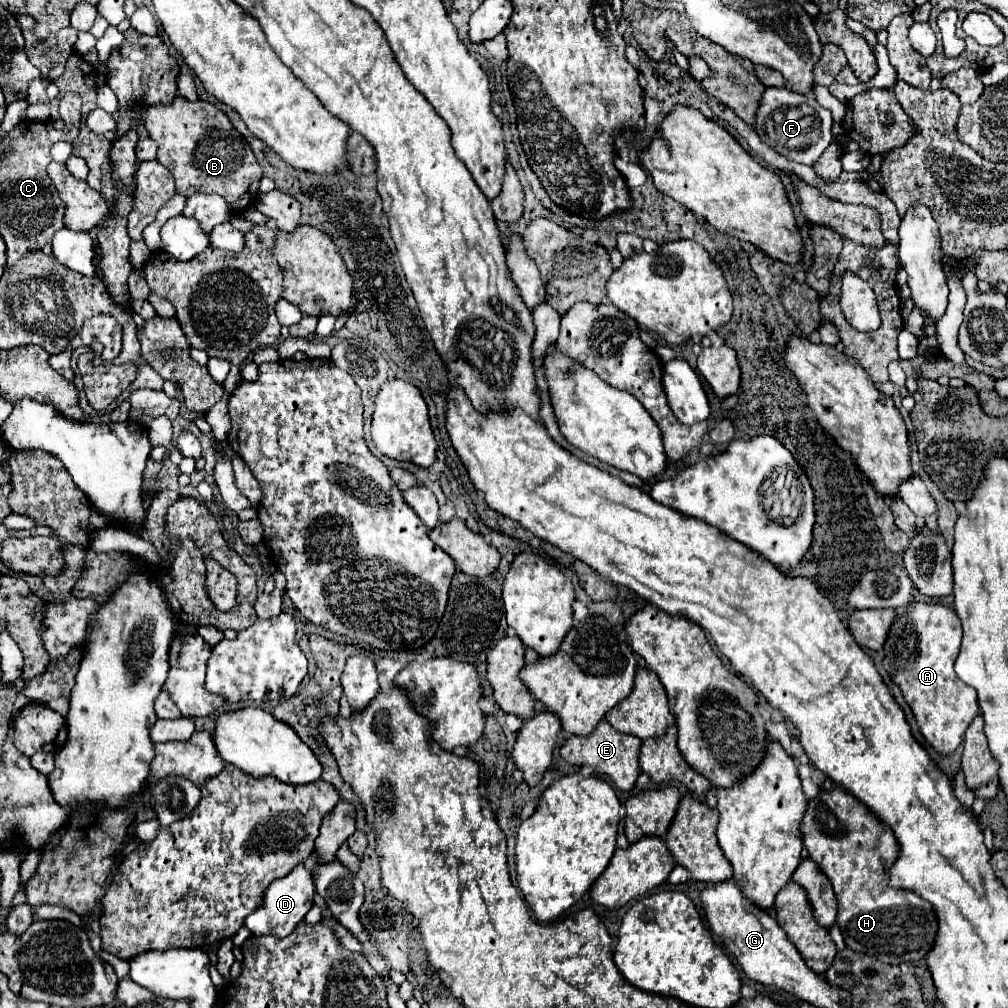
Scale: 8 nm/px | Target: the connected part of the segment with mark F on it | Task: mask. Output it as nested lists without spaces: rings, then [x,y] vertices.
[[[766,88],[756,114],[756,132],[762,138],[762,142],[766,142],[770,148],[786,156],[788,160],[814,166],[832,140],[830,122],[830,110],[822,108],[814,100],[814,96],[808,98],[788,88]]]

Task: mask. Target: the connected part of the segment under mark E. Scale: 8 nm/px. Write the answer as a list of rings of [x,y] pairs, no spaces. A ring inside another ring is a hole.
[[[602,720],[590,736],[566,738],[566,742],[560,746],[560,756],[568,764],[574,764],[574,766],[592,766],[596,770],[596,774],[608,776],[620,790],[632,790],[634,782],[640,774],[640,766],[638,766],[640,744],[642,744],[640,738],[622,734],[622,732],[614,730],[614,726],[610,726],[608,720]]]

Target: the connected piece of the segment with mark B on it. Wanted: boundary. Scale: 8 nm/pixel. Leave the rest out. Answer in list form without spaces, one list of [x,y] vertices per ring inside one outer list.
[[[174,98],[172,104],[148,106],[142,120],[148,136],[158,142],[158,162],[166,166],[182,196],[198,192],[220,194],[234,214],[248,208],[258,196],[262,168],[244,136],[230,124],[228,116],[204,100]]]

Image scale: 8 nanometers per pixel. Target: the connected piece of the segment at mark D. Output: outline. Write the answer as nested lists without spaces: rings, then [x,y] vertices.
[[[298,864],[288,876],[274,880],[270,884],[270,888],[264,894],[262,906],[250,916],[246,916],[244,926],[254,936],[272,934],[276,938],[286,938],[298,926],[298,922],[304,920],[306,912],[312,908],[312,898],[314,898],[314,878],[310,878],[310,870],[306,870],[304,864]]]

